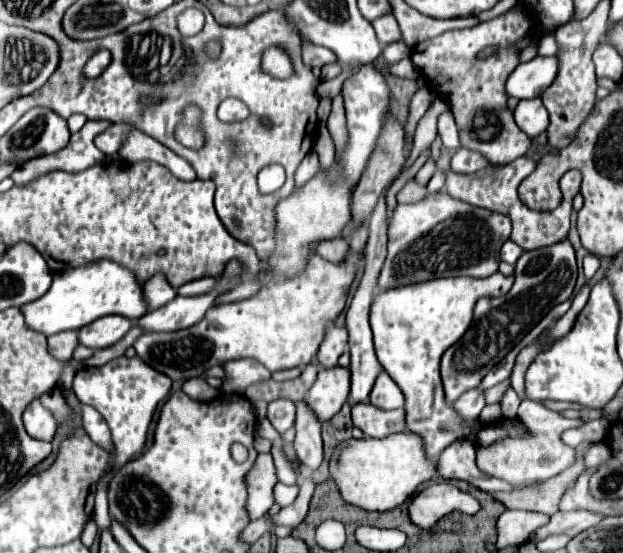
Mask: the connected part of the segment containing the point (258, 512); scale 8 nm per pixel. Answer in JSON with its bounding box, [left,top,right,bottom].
[247,453,277,519]

